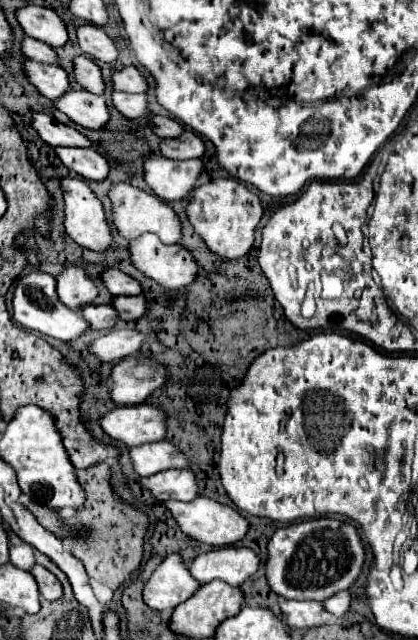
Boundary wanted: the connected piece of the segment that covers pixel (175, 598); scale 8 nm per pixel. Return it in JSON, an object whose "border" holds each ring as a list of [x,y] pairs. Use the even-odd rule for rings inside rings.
{"border":[[[178,554],[166,556],[160,566],[152,572],[144,584],[144,602],[152,610],[174,610],[178,604],[186,602],[200,584],[188,578],[188,568]]]}

